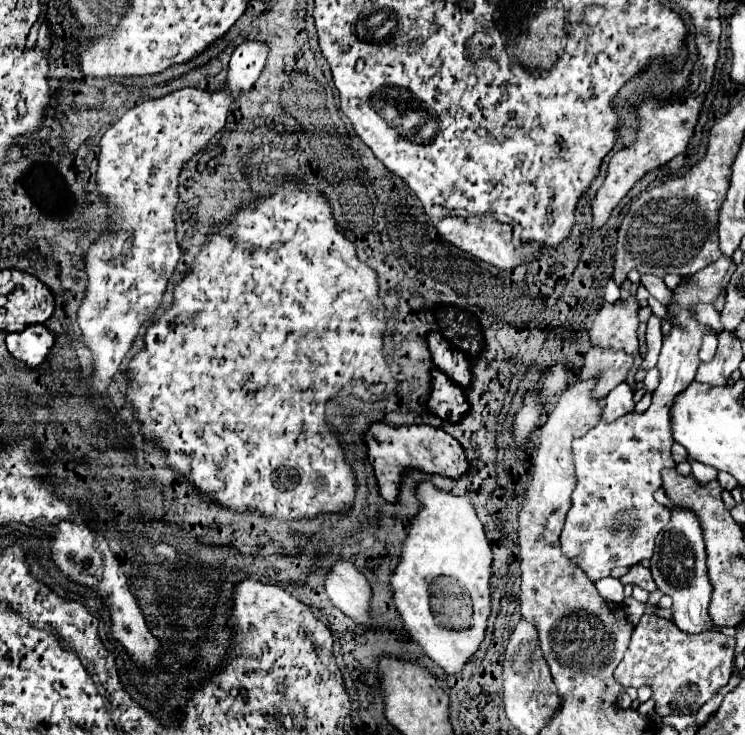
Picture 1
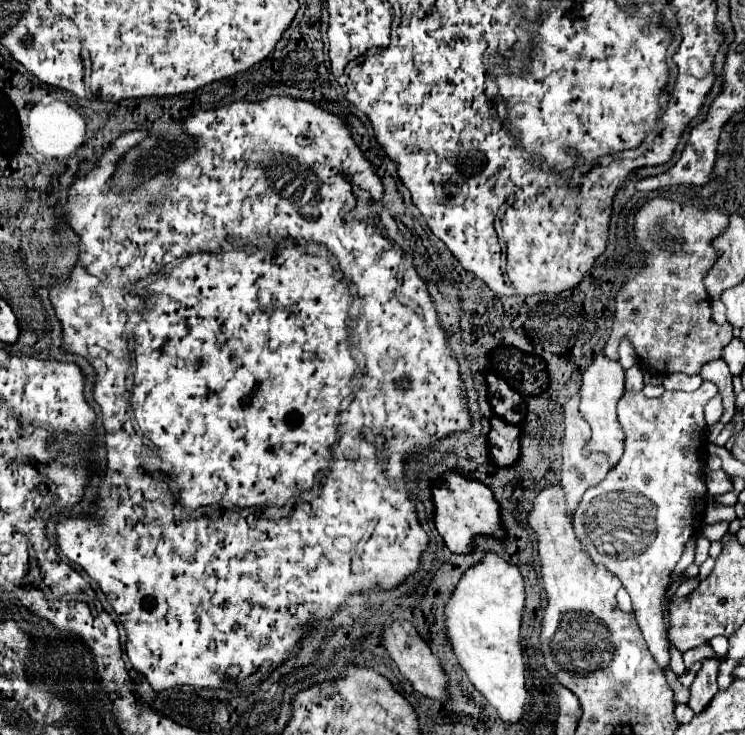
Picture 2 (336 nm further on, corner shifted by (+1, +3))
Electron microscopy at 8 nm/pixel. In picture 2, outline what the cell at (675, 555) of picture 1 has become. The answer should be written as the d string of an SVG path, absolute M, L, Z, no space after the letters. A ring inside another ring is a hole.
M706 659L702 669L698 671L694 683L690 685L690 701L688 705L694 709L694 713L702 713L708 707L708 701L718 693L718 661L716 659Z

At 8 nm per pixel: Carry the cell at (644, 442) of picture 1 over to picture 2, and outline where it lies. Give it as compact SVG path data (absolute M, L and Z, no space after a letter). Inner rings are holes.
M704 381L702 387L700 387L698 391L692 391L692 393L666 391L660 399L640 399L640 393L624 393L624 397L622 397L620 403L618 403L618 421L620 421L620 425L622 425L622 429L624 429L624 433L626 433L626 439L624 439L624 455L622 455L620 463L616 465L616 469L612 469L612 471L606 475L606 479L604 479L602 483L598 483L596 487L590 487L590 489L584 493L582 503L580 503L580 507L578 507L578 511L576 511L576 515L574 515L574 531L576 531L576 537L578 537L580 543L588 549L590 557L592 557L596 563L602 563L602 565L604 565L606 569L610 569L612 573L616 573L616 577L620 577L624 589L630 593L632 605L634 605L634 617L636 617L636 621L638 621L638 625L640 625L640 629L642 629L642 635L644 635L644 639L646 639L646 643L648 643L650 653L654 655L654 659L656 659L656 663L660 665L662 671L666 671L666 669L670 667L668 625L666 625L666 621L664 621L668 601L664 599L664 595L666 595L666 589L668 589L668 583L670 583L670 575L672 575L676 563L678 563L680 557L682 557L682 551L684 551L686 541L698 531L700 519L704 517L706 495L708 495L706 485L704 485L704 455L706 455L704 447L708 445L708 435L706 435L708 425L706 425L706 421L704 421L704 405L706 405L712 397L716 397L716 393L718 393L718 389L716 389L716 385L710 383L710 381Z

